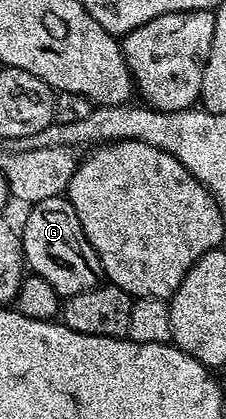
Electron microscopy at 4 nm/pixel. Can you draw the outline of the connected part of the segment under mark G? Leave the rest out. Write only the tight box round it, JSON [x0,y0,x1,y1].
[19,197,101,299]

